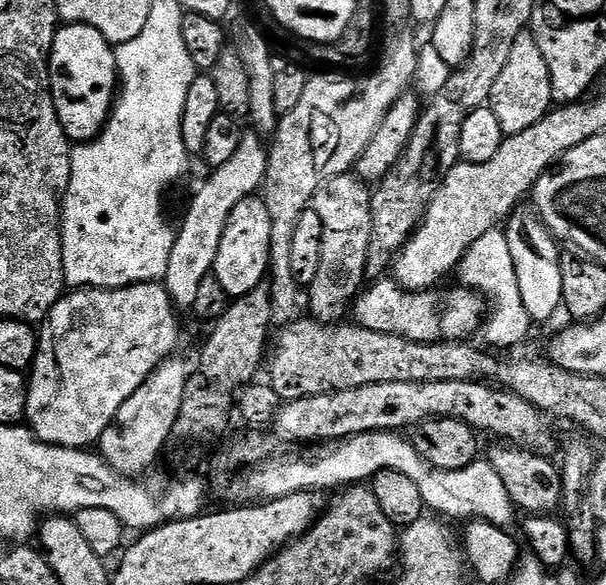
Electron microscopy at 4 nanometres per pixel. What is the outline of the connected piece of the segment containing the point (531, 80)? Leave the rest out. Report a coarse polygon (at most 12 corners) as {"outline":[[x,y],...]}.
{"outline":[[517,35],[489,107],[504,135],[551,112],[549,67]]}

